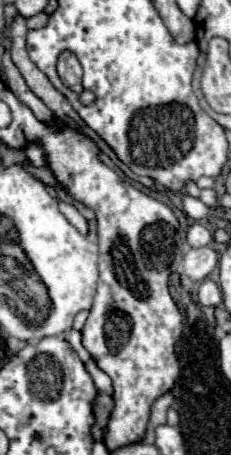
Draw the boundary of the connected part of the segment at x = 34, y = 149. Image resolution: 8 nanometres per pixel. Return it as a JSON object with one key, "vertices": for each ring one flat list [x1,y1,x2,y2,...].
{"vertices":[[33,142,27,146,27,162,31,166,45,166,47,164,47,158,45,158,45,150,41,148,41,144]]}

